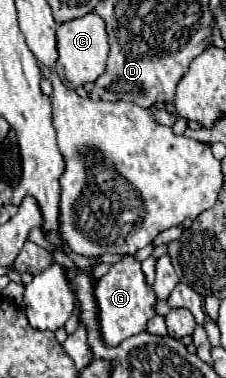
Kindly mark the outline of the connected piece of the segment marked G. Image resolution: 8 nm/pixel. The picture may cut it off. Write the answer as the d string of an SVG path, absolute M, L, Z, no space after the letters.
M126 255L124 261L112 265L110 271L96 281L94 299L98 305L100 337L106 347L118 347L124 339L142 333L146 329L146 323L156 315L154 311L156 295L152 287L146 283L140 263L132 255Z

